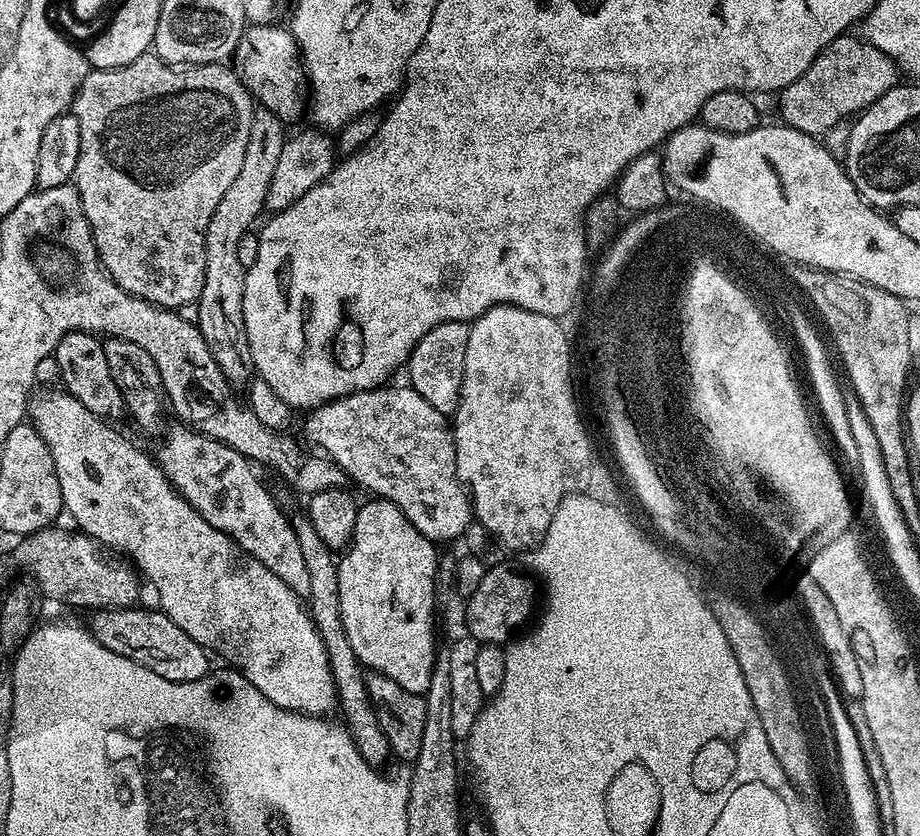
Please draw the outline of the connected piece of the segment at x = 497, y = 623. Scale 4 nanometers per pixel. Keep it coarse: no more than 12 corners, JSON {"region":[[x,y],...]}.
{"region":[[488,566],[463,605],[467,635],[507,645],[532,612],[533,577]]}

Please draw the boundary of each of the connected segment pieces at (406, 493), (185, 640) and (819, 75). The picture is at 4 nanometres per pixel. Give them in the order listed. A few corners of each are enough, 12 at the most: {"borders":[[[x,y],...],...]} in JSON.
{"borders":[[[411,386],[311,409],[307,443],[427,540],[474,517],[449,417]],[[97,608],[92,637],[106,650],[189,684],[209,653],[168,615]],[[845,34],[780,89],[779,119],[807,136],[901,83],[878,46]]]}

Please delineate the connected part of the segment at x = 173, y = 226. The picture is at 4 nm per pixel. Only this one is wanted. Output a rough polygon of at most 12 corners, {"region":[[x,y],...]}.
{"region":[[224,62],[89,70],[102,266],[195,305],[254,101]]}

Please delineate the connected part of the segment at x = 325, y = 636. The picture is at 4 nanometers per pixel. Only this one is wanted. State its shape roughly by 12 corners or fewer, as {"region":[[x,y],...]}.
{"region":[[307,515],[291,521],[310,573],[306,600],[339,711],[363,760],[391,748],[342,624],[337,557]]}

